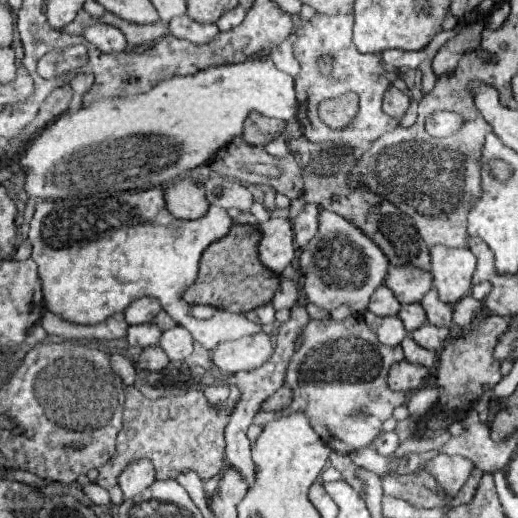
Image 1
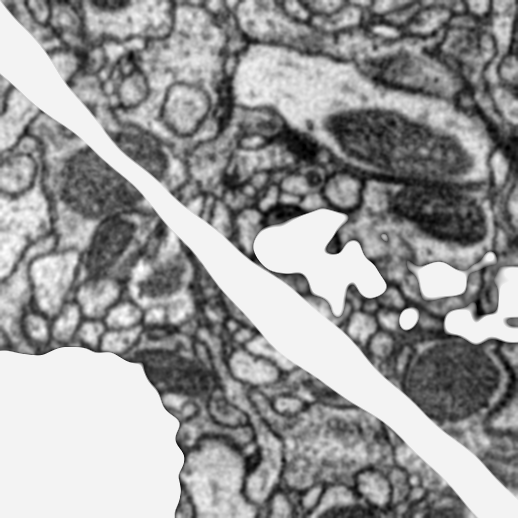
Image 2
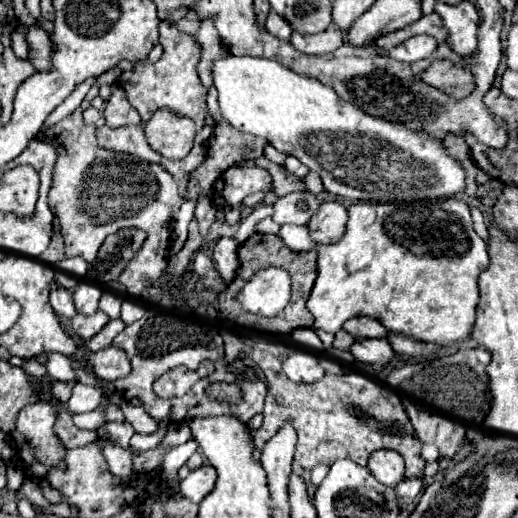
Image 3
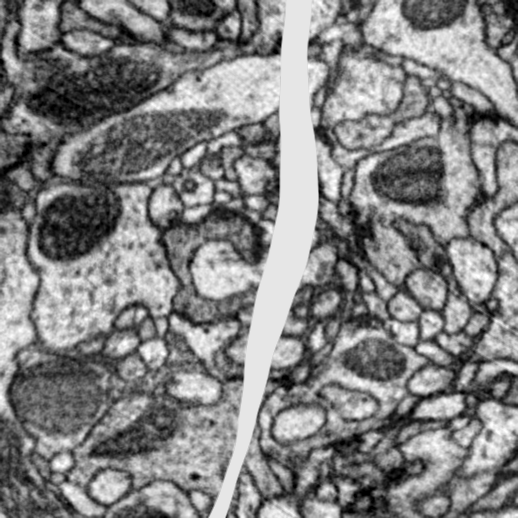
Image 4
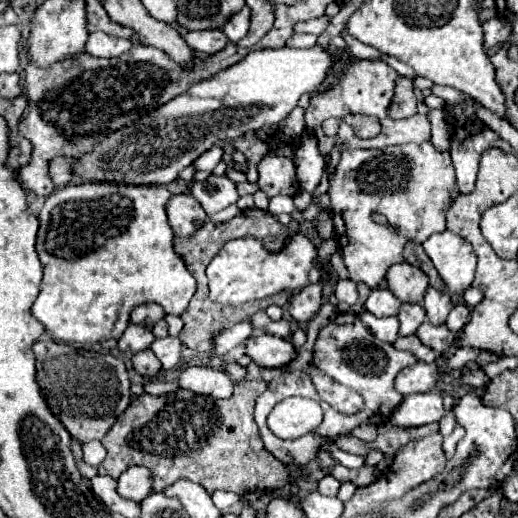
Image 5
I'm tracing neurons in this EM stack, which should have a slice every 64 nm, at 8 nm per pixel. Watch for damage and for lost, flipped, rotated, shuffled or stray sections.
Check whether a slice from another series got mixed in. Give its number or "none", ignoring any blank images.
none

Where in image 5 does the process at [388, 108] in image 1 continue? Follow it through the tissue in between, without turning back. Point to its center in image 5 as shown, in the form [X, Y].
[405, 103]

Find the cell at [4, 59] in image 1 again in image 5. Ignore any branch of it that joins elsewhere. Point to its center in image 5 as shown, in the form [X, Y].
[7, 85]

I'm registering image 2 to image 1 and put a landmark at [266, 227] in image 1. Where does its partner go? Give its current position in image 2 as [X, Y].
[264, 214]

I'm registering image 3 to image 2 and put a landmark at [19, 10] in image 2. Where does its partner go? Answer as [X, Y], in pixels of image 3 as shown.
[0, 41]

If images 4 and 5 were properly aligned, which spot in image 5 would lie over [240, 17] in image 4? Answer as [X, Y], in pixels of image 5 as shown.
[247, 15]

